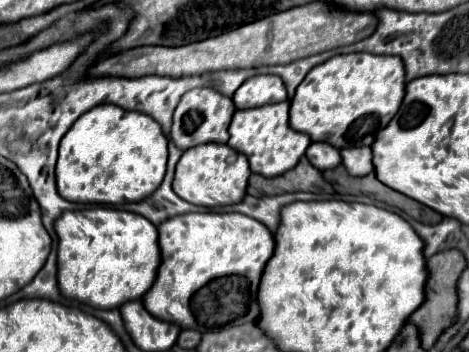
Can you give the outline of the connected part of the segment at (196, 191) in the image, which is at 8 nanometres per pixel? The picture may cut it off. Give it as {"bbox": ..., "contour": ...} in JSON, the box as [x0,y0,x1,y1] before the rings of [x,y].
{"bbox":[174,144,250,206],"contour":[[[200,144],[190,150],[186,150],[178,164],[174,174],[174,192],[196,206],[228,206],[238,204],[246,194],[246,184],[250,178],[250,166],[244,154],[234,152],[228,144]]]}

